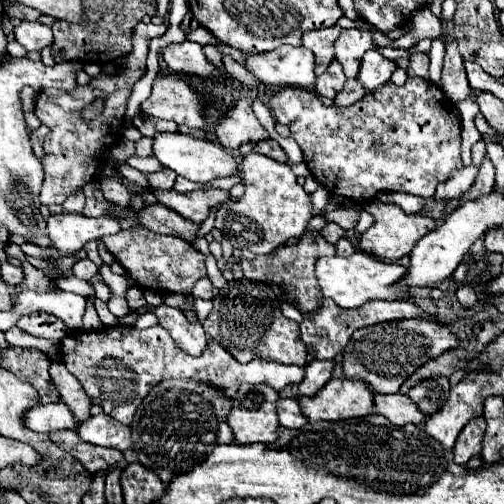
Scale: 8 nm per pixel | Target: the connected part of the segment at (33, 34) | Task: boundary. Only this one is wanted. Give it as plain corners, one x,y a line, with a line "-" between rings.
22,21
14,27
14,37
26,51
42,51
52,43
52,29
42,23

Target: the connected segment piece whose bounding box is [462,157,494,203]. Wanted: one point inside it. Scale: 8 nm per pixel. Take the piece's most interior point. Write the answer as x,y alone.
483,185

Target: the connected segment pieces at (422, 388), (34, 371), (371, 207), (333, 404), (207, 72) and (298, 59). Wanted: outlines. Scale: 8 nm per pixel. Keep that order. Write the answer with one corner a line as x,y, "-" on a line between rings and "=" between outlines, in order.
440,375
440,377
430,377
430,379
422,379
418,381
410,391
408,397
420,407
420,411
424,411
424,415
432,415
436,409
440,409
446,399
448,399
448,391
450,391
450,381
448,377
=
18,347
4,349
4,369
12,371
18,379
32,383
40,393
40,403
44,405
60,401
58,391
50,387
48,367
50,359
38,349
18,349
=
378,199
366,201
364,209
374,217
374,223
368,227
368,231
364,231
360,235
358,247
366,253
372,253
372,255
378,255
378,257
384,257
384,259
402,259
402,257
410,255
416,241
436,227
434,219
430,219
430,217
406,215
398,205
388,205
388,203
382,203
=
330,379
320,393
298,401
308,421
338,421
374,413
374,393
354,379
=
184,41
176,45
168,45
162,49
162,57
166,65
178,75
196,75
202,79
216,81
216,67
206,59
202,45
=
282,45
274,51
246,55
246,69
274,87
312,87
316,81
314,55
306,47

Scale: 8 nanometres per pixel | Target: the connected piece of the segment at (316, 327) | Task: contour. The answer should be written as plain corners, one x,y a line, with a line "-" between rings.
322,299
322,305
318,311
304,315
304,321
300,323
300,339
314,347
316,351
316,359
336,359
342,349
348,345
352,333
356,329
368,327
368,325
376,325
376,323
384,323
384,321
396,321
396,319
412,319
412,317
420,317
422,309
412,303
410,299
398,299
398,301
368,301
362,307
356,309
342,309
336,303
332,303
330,299

